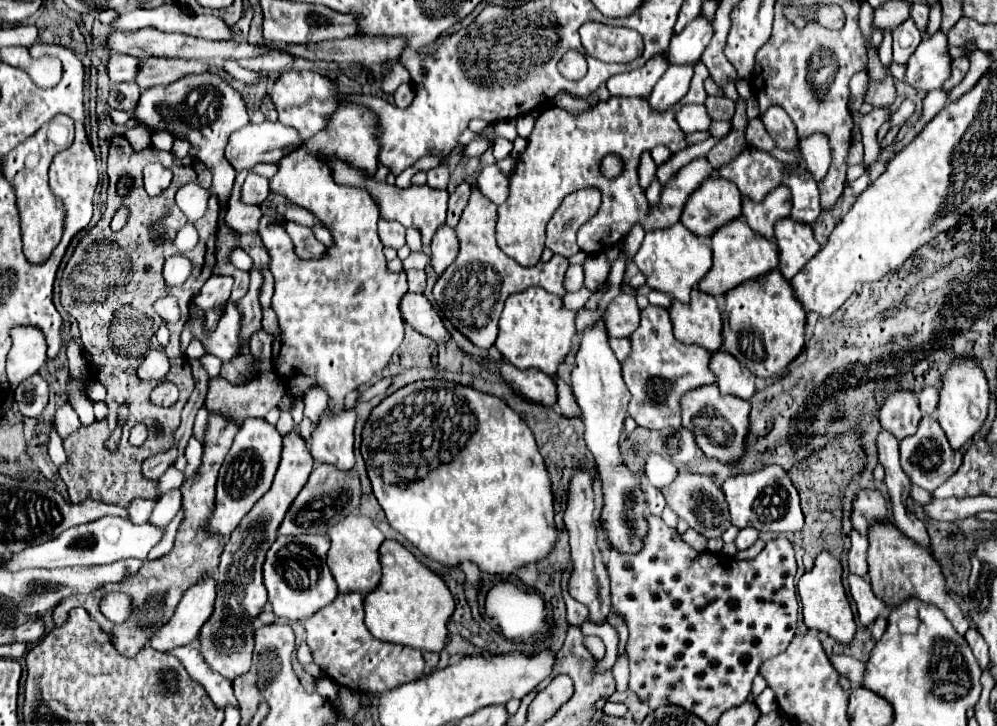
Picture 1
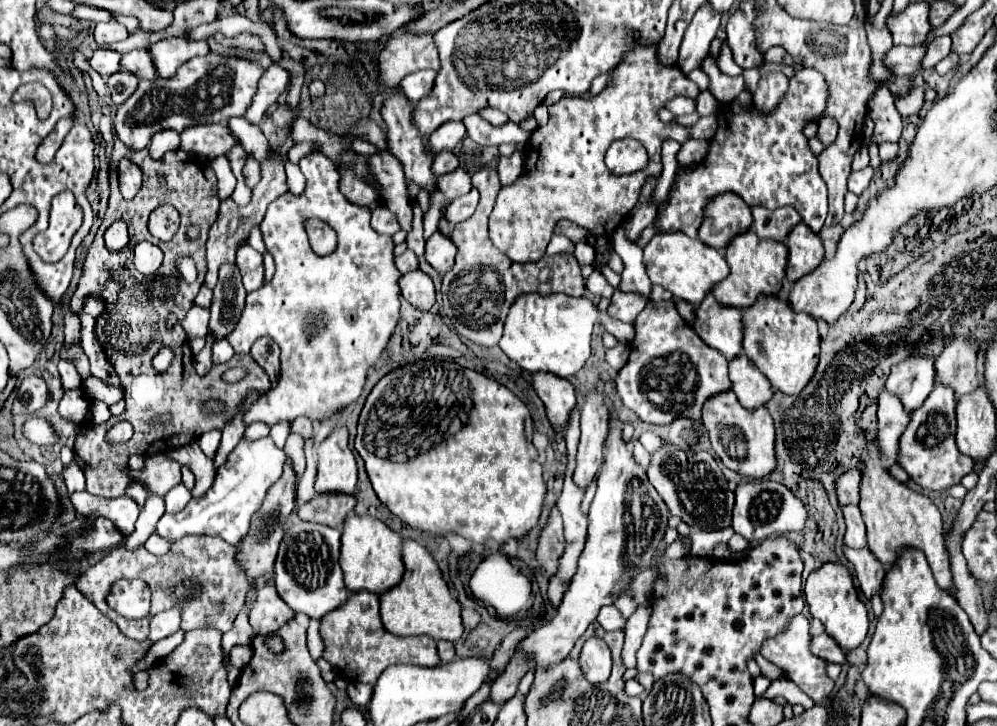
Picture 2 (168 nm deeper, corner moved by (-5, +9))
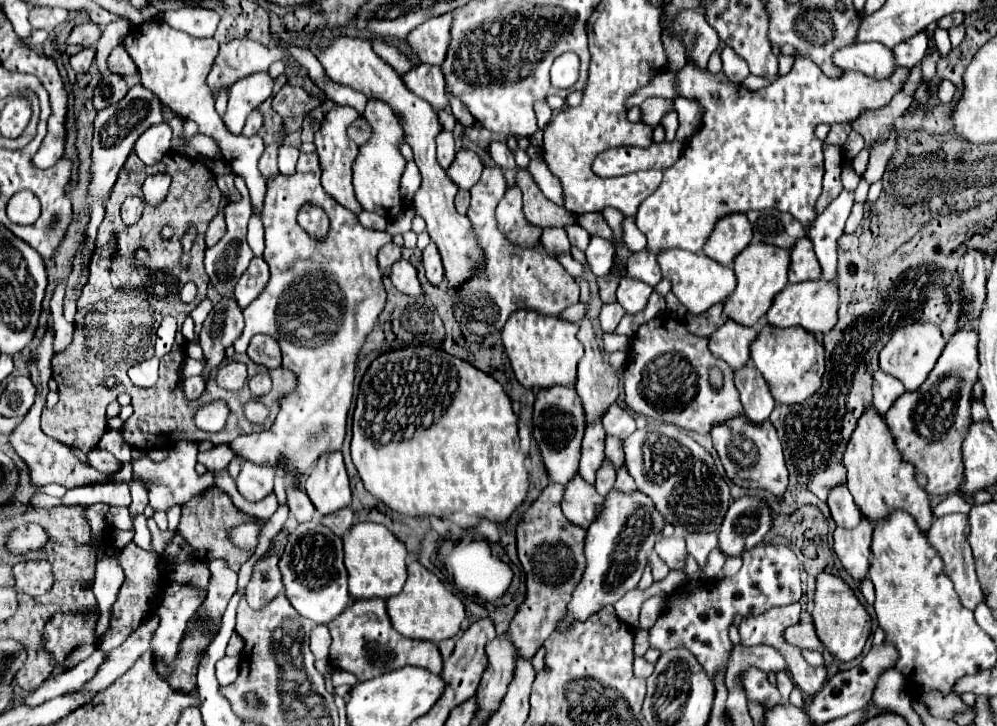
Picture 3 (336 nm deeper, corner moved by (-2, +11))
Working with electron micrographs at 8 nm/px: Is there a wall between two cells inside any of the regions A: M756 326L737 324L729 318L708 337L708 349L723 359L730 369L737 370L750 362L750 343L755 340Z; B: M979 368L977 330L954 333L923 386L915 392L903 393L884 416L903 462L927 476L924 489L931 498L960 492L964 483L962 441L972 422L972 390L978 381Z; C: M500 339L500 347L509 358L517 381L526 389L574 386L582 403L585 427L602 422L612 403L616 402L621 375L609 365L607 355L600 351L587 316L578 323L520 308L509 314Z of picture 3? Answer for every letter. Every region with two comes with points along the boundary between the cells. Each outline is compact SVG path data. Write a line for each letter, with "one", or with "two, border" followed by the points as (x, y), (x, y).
A: one
B: one
C: two, border (579, 323), (577, 338), (583, 345), (583, 354), (577, 363), (574, 385)

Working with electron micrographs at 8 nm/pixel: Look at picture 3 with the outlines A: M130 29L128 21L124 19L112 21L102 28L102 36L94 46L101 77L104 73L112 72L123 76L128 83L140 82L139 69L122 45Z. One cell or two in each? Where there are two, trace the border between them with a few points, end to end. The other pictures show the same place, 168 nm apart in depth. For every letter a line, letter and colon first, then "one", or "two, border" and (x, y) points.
A: two, border (121, 44), (107, 56), (106, 65), (109, 71)

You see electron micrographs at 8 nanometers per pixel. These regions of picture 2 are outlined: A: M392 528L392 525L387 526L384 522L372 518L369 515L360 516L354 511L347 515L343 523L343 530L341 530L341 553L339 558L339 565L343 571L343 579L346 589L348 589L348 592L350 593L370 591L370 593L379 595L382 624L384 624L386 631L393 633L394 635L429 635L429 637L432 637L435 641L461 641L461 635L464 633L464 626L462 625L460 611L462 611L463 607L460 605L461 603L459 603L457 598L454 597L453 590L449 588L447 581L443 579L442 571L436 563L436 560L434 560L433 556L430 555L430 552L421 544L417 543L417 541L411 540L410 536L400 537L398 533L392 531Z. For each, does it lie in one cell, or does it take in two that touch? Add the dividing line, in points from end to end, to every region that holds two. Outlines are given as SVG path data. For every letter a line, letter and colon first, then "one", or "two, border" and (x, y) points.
A: two, border (406, 537), (402, 542), (403, 575), (393, 587), (379, 595)

